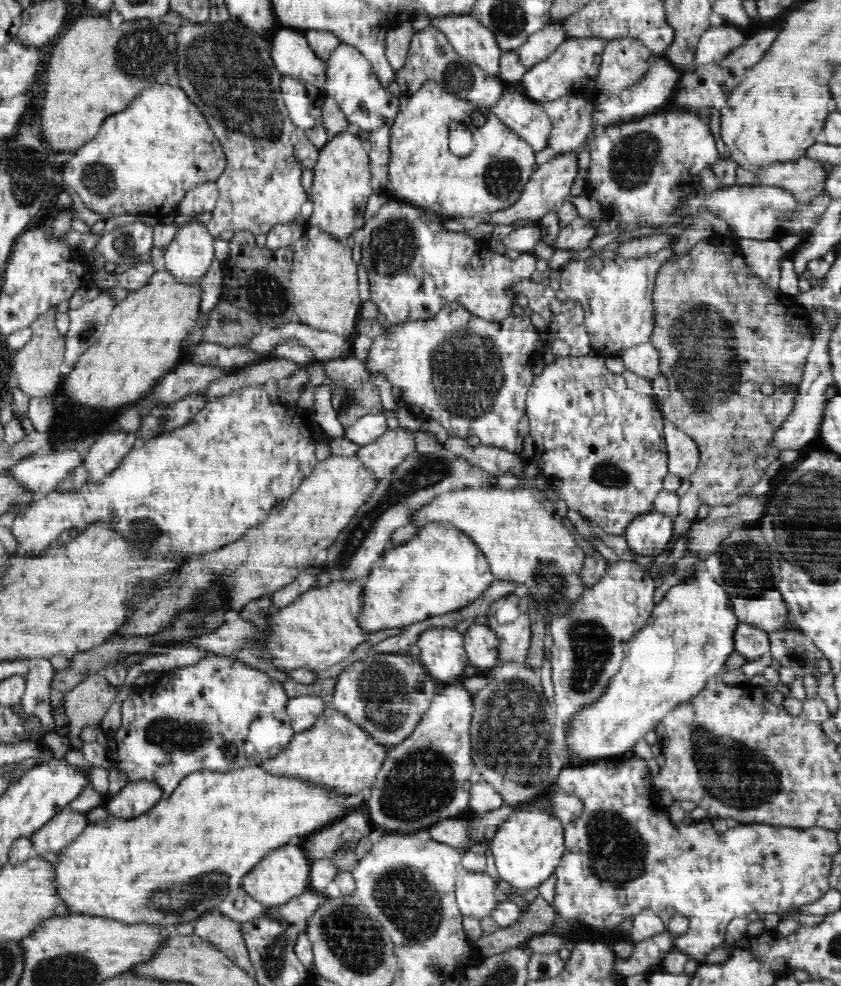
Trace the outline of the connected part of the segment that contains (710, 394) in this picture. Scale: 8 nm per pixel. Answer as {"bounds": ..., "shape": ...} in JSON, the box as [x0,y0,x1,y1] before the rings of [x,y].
{"bounds":[650,241,813,548],"shape":[[[700,241],[694,244],[686,254],[676,256],[674,253],[666,262],[660,266],[660,270],[656,273],[653,297],[653,319],[652,332],[650,332],[650,345],[656,349],[659,356],[659,369],[664,378],[668,381],[670,396],[664,401],[661,413],[666,422],[675,424],[682,432],[691,436],[701,451],[701,459],[696,472],[690,476],[691,487],[681,498],[681,509],[678,518],[673,520],[673,532],[667,548],[673,548],[674,542],[678,542],[680,536],[685,536],[687,526],[696,520],[698,507],[701,504],[708,504],[711,507],[716,505],[729,505],[736,502],[738,498],[744,494],[748,494],[750,487],[756,484],[764,475],[764,468],[777,458],[774,451],[769,450],[765,446],[766,441],[772,436],[772,432],[776,432],[776,428],[780,428],[785,416],[792,410],[793,400],[798,398],[798,386],[801,383],[807,356],[810,354],[813,332],[811,326],[810,312],[806,307],[800,305],[796,298],[782,292],[780,288],[770,288],[747,264],[744,260],[741,248],[736,246],[736,250],[732,253],[729,247],[722,244],[714,244],[712,242]]]}

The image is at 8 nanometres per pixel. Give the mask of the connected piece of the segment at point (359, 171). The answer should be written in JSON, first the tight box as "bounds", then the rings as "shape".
{"bounds":[309,129,371,240],"shape":[[[346,129],[334,135],[332,140],[319,148],[319,157],[312,178],[313,213],[309,226],[320,225],[322,231],[328,232],[342,240],[356,230],[364,227],[362,214],[370,196],[371,171],[369,170],[369,151],[366,143],[357,134]]]}

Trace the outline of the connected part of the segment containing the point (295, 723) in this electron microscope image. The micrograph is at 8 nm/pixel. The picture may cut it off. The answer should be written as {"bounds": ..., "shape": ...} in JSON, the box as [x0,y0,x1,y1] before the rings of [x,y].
{"bounds":[286,694,328,733],"shape":[[[308,694],[288,698],[286,712],[292,728],[299,733],[312,728],[312,725],[317,722],[318,716],[323,714],[326,708],[328,707],[324,704],[322,696]]]}

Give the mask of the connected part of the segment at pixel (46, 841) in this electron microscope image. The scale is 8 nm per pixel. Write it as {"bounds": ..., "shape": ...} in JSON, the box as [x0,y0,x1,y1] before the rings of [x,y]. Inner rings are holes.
{"bounds":[29,808,88,856],"shape":[[[64,808],[29,836],[34,856],[62,854],[88,824],[86,814]]]}

